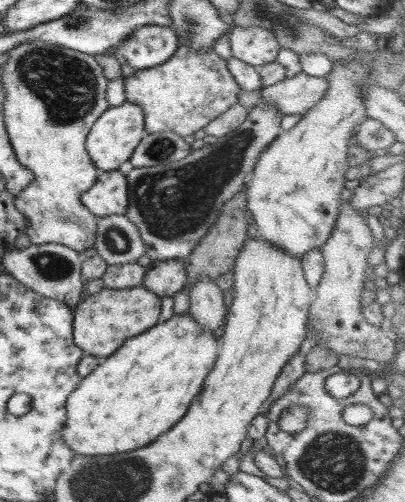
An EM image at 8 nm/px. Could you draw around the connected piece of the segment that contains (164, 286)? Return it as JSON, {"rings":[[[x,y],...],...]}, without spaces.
{"rings":[[[185,260],[148,261],[143,285],[162,297],[173,297],[187,285]]]}

